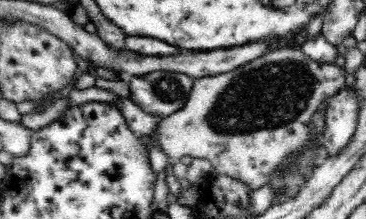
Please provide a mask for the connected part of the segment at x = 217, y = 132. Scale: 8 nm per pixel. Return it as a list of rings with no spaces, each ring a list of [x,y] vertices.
[[[299,48],[273,50],[231,72],[195,79],[183,108],[157,120],[153,132],[140,135],[138,142],[146,152],[159,148],[170,162],[179,161],[182,156],[205,158],[217,173],[239,178],[257,190],[269,185],[273,176],[295,176],[301,172],[299,160],[303,152],[317,142],[313,116],[324,98],[345,88],[344,75],[345,71],[335,63],[323,65],[305,59]]]

